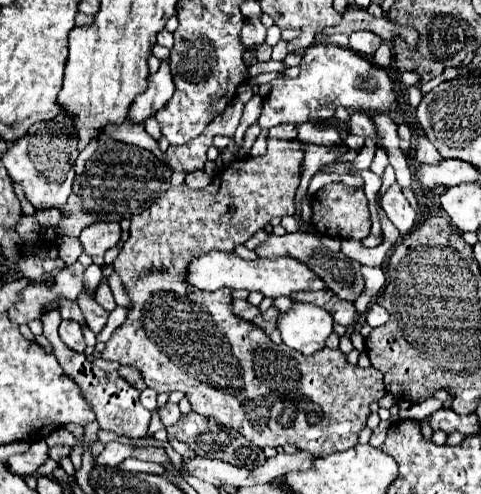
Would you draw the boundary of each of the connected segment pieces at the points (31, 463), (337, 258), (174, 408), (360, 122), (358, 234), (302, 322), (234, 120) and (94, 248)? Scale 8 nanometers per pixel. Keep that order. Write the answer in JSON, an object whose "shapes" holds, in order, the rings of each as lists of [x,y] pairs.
{"shapes":[[[[34,441],[30,443],[30,449],[22,455],[12,455],[8,461],[6,461],[6,467],[10,471],[14,471],[16,475],[20,477],[26,477],[26,475],[32,475],[44,461],[48,459],[48,445],[46,441]]],[[[286,233],[282,237],[276,237],[276,235],[270,235],[264,243],[260,243],[254,253],[258,257],[294,257],[298,261],[302,261],[304,265],[308,265],[324,283],[328,289],[332,289],[340,299],[346,299],[346,301],[354,301],[362,289],[364,289],[364,279],[362,279],[362,273],[360,273],[360,263],[346,257],[344,253],[332,253],[328,251],[318,235],[312,235],[312,233]]],[[[166,403],[166,407],[158,409],[158,413],[160,413],[160,419],[162,419],[162,423],[164,423],[166,427],[174,425],[174,423],[182,417],[182,413],[180,413],[178,405],[174,405],[174,403]]],[[[356,113],[356,115],[352,115],[352,119],[350,119],[350,131],[352,131],[352,135],[370,137],[372,141],[376,141],[376,139],[374,139],[374,135],[376,135],[374,121],[372,121],[366,113]]],[[[328,183],[312,197],[312,225],[318,235],[328,235],[336,239],[356,239],[362,241],[370,235],[370,211],[368,199],[362,189],[352,189],[342,183]]],[[[292,303],[290,309],[280,311],[276,317],[276,329],[284,345],[302,355],[312,355],[322,349],[326,337],[332,333],[332,325],[332,315],[312,303]]],[[[234,99],[234,103],[230,103],[230,107],[226,107],[226,111],[222,111],[222,115],[218,115],[218,119],[214,123],[210,123],[206,127],[206,131],[202,131],[202,137],[216,137],[216,135],[234,137],[234,131],[242,117],[242,107],[244,107],[244,103]]],[[[94,223],[80,233],[80,243],[84,251],[92,257],[96,265],[104,265],[104,253],[120,241],[118,223]]]]}

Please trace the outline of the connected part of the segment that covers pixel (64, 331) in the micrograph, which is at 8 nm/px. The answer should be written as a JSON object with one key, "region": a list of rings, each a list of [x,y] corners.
{"region":[[[62,321],[60,323],[60,339],[72,351],[84,353],[84,349],[86,349],[86,343],[84,343],[84,337],[82,337],[82,329],[80,329],[80,325],[76,321]]]}

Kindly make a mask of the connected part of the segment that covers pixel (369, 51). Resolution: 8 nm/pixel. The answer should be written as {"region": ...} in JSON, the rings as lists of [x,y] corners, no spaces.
{"region":[[[356,31],[350,35],[350,49],[354,49],[356,53],[370,55],[370,57],[376,53],[380,43],[382,43],[382,39],[370,31]]]}

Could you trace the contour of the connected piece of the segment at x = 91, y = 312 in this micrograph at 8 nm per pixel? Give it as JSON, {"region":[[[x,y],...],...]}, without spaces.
{"region":[[[84,295],[82,299],[78,299],[78,305],[88,321],[88,327],[92,333],[100,333],[108,321],[108,311],[102,309],[96,301],[92,301],[88,295]]]}

